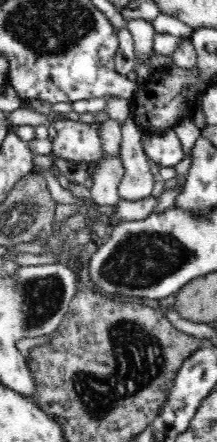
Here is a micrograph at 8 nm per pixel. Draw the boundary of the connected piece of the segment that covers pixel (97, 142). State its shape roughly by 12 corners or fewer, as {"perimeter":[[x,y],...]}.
{"perimeter":[[100,122],[47,123],[52,153],[68,162],[103,159]]}

